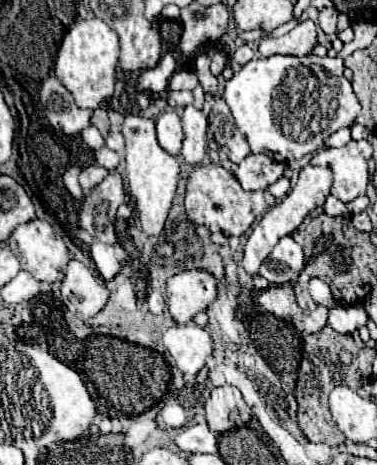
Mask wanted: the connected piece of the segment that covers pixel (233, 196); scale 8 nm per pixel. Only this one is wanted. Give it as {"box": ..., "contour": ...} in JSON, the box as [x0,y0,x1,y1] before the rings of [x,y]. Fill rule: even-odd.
{"box":[185,163,276,237],"contour":[[[217,163],[195,165],[189,171],[185,211],[195,225],[205,225],[209,231],[223,231],[227,237],[243,235],[249,231],[255,219],[259,219],[267,209],[275,205],[275,201],[276,198],[268,190],[259,193],[243,191],[239,181],[235,181],[235,177]]]}

